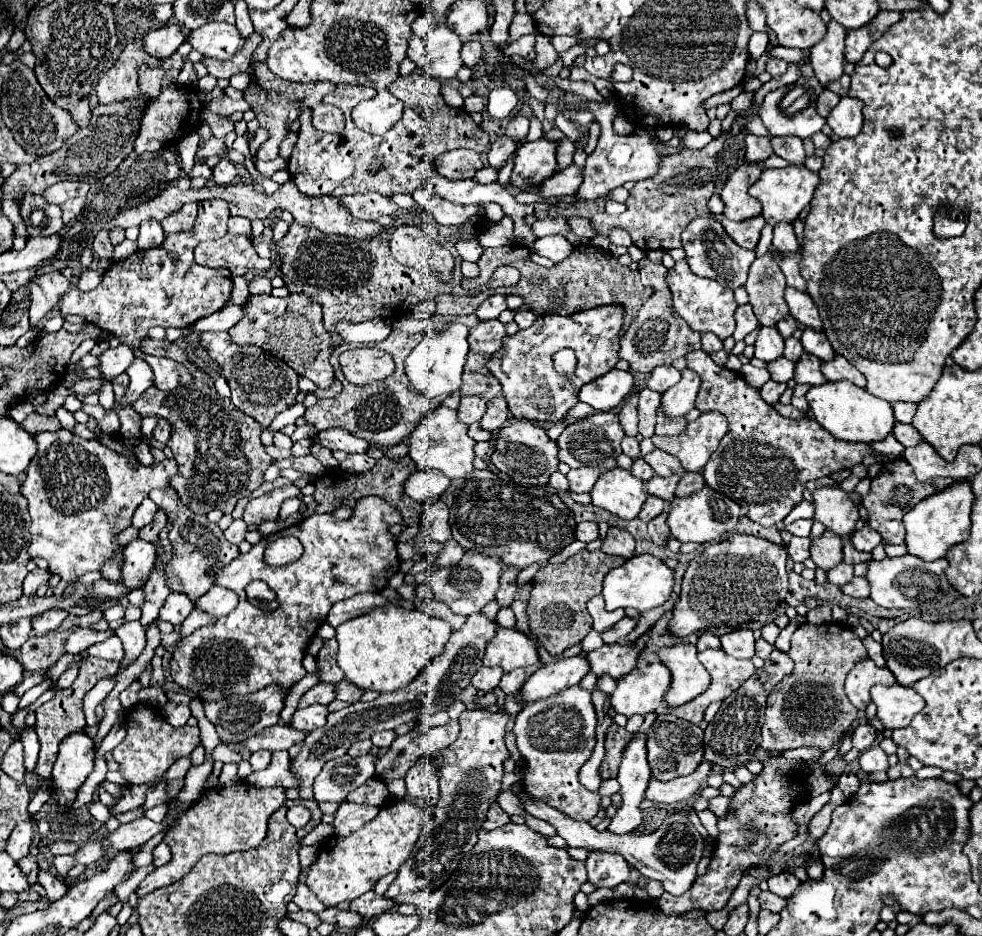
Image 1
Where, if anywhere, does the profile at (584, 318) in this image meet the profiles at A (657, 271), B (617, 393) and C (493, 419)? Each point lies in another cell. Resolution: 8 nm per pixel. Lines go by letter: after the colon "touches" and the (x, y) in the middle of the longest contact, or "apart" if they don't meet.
A: touches (618, 349)
B: touches (591, 380)
C: touches (507, 405)

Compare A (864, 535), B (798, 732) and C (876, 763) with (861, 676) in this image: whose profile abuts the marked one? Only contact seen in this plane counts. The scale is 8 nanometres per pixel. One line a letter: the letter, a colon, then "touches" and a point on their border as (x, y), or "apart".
A: apart
B: touches (844, 685)
C: apart

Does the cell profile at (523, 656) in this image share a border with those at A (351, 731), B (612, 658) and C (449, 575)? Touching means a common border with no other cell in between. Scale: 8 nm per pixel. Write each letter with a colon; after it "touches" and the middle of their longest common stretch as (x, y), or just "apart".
A: touches (487, 645)
B: apart
C: apart

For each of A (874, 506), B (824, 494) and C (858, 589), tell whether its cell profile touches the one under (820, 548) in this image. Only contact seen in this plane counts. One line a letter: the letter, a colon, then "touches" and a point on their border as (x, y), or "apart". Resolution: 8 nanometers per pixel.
A: apart
B: touches (833, 532)
C: apart

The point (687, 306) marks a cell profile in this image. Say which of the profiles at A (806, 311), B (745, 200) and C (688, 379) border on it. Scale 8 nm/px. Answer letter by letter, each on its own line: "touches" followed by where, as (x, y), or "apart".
A: apart
B: apart
C: apart

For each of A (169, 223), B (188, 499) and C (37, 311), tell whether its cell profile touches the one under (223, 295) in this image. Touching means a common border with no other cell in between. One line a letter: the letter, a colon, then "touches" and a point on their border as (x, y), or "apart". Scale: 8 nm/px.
A: touches (192, 226)
B: touches (170, 359)
C: touches (63, 295)

